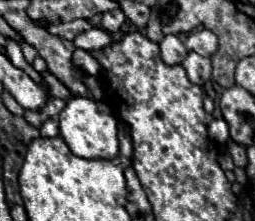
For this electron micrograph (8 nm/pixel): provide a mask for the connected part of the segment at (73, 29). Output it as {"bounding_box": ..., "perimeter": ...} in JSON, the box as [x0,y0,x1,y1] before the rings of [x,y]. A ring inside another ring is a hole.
{"bounding_box":[47,19,93,41],"perimeter":[[[73,19],[69,23],[51,23],[47,25],[47,31],[55,37],[61,37],[61,39],[67,39],[67,41],[73,41],[77,35],[89,31],[93,25],[87,21],[87,19]]]}

